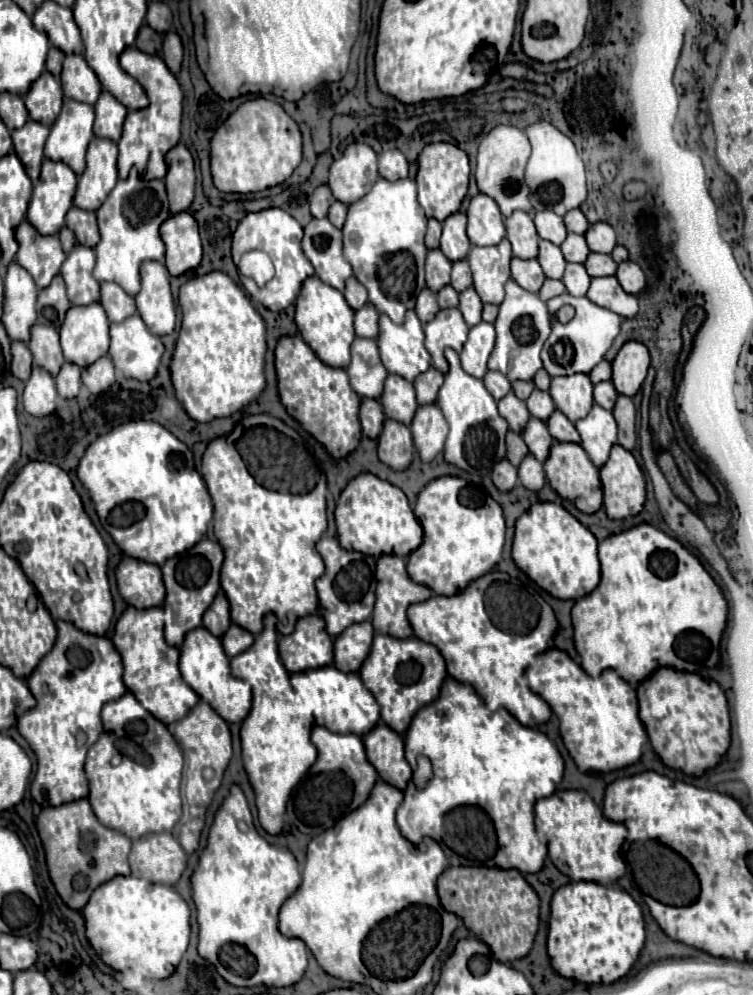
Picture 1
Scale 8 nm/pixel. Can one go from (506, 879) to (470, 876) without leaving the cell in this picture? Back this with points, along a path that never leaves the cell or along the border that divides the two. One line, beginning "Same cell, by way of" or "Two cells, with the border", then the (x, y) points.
Same cell, by way of (488, 873)

